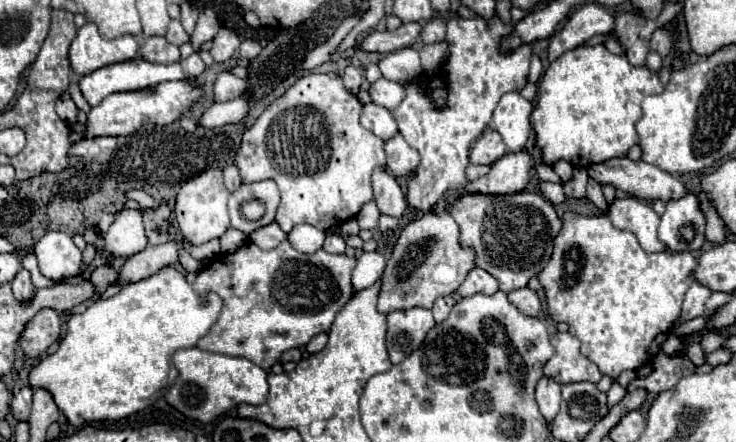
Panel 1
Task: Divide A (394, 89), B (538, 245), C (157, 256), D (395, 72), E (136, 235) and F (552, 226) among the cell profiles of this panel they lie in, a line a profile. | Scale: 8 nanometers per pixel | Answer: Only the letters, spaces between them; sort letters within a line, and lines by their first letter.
A
B F
C
D
E

